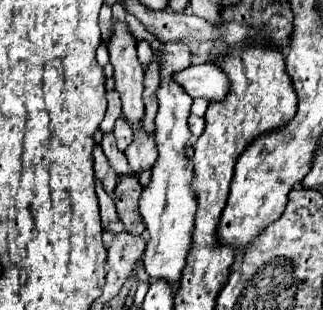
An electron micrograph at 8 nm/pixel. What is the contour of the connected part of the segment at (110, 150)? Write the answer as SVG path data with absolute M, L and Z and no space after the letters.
M107 132L107 134L103 136L101 146L103 146L103 152L105 152L105 156L109 158L109 162L111 162L113 170L117 170L117 174L127 174L127 172L131 172L131 170L129 170L129 162L127 162L127 158L125 158L125 154L123 154L123 152L117 148L117 144L115 144L113 132Z

